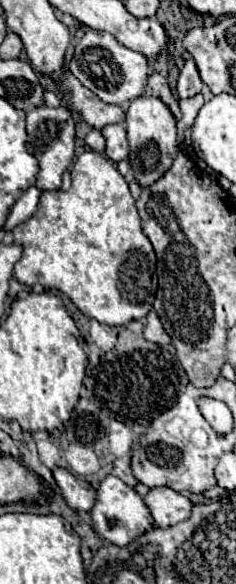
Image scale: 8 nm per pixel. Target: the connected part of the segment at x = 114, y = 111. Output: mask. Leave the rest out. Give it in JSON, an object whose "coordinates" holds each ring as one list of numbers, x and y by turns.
{"coordinates":[[65,71,63,79,57,81,57,87,63,91,63,95,67,97,71,109,79,111,83,115,83,119,95,127,95,129,103,129,107,125,113,123,123,123,125,119,125,111,119,105,109,105,103,103,91,89,83,87,79,83,79,79,75,79,71,75,71,71]]}

